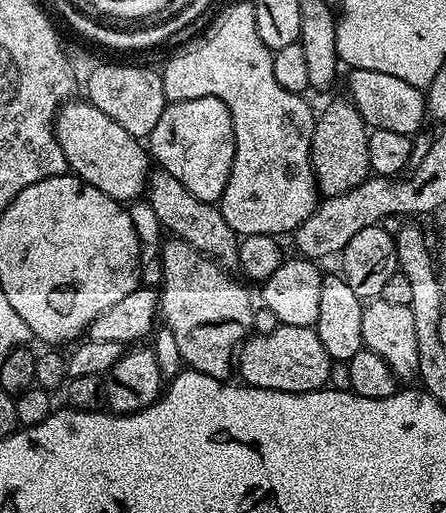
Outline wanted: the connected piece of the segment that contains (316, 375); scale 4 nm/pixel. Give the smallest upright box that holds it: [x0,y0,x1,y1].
[237,324,331,392]

